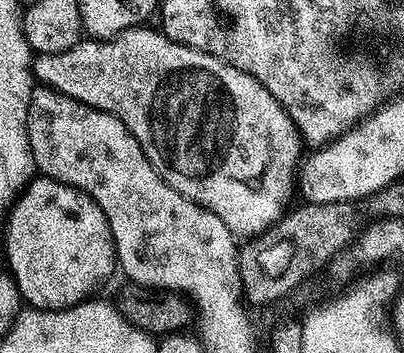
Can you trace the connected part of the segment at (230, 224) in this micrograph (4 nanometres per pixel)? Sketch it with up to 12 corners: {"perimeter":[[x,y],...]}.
{"perimeter":[[155,27],[39,54],[178,194],[262,235],[298,188],[274,94]]}

